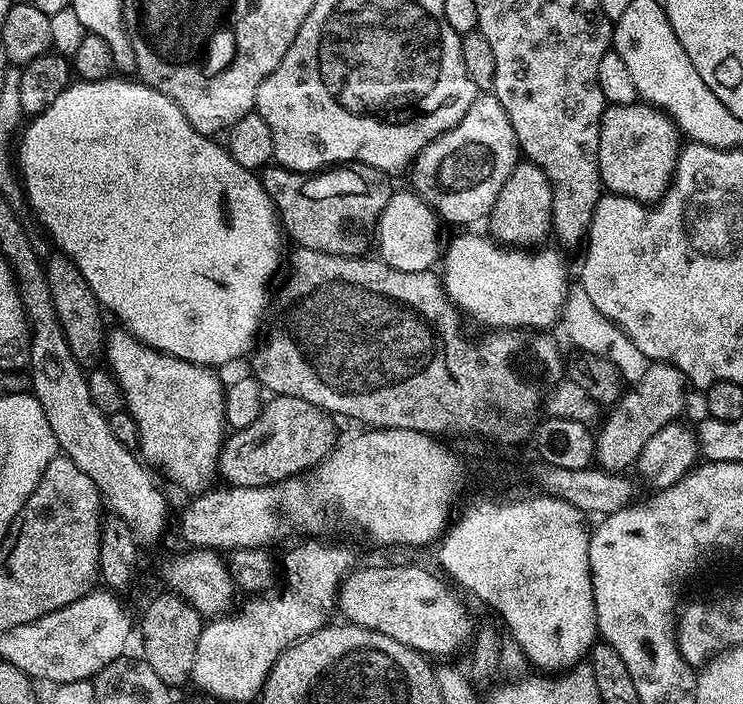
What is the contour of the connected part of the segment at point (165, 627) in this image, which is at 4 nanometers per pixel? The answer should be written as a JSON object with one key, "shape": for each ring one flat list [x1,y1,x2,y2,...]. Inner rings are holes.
{"shape":[[175,594,168,596,156,596,148,604,144,612,144,621,138,624,138,632,144,635,143,659,169,686,176,684,188,684,192,667,194,666,194,650,198,650,198,638,200,631,205,626,200,612,185,602,183,598]]}

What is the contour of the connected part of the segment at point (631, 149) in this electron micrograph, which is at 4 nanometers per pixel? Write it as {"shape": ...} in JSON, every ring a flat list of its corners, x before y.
{"shape":[[637,102,634,104,613,104,605,107,600,119,600,141,598,142,598,166,600,167,601,185,613,196,625,196,631,200,637,200,640,204,649,206,655,205,664,199,664,193,668,190,668,185,672,183,672,178,676,174,676,165,680,163,680,149,682,147,682,133,676,127,674,121,668,117,668,113,663,108,647,102]]}

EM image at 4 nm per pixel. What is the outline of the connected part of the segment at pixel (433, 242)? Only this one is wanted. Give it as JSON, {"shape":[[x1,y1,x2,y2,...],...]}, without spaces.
{"shape":[[400,190,393,191,390,202,386,202,386,210,382,210,382,214,380,215,380,223,378,225,378,256,379,259,383,260,385,264,390,265,394,270,406,270,407,272,426,272,433,267,432,263,434,263,435,260,437,263,438,257,441,255,442,244,440,248,440,227,442,227,442,224,436,213,433,212,430,205,427,204,427,202,424,201,419,194,412,190,407,191,408,192,400,192]]}

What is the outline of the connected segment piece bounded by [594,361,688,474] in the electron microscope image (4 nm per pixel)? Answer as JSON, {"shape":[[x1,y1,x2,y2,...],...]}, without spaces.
{"shape":[[664,361,649,363,642,378,635,381,611,407,611,412,605,422,601,423,601,430,596,434,596,448,594,460,597,467,604,472,621,473,627,471,635,463,645,443,660,429,673,423,684,408,688,383,672,364]]}

